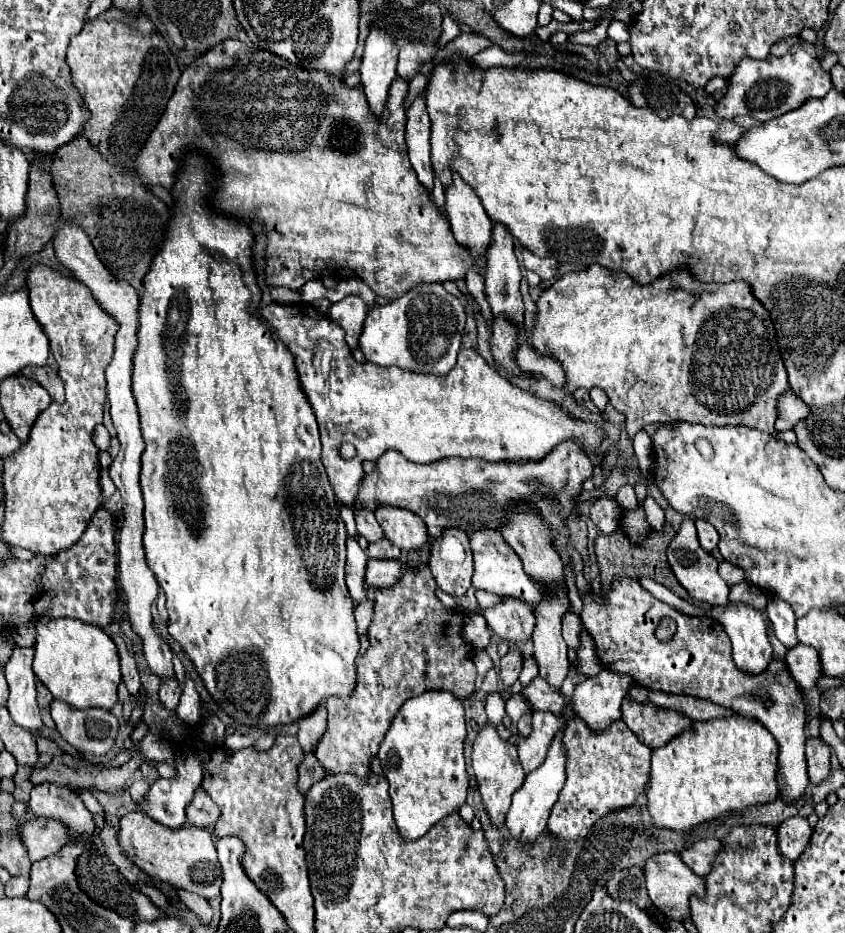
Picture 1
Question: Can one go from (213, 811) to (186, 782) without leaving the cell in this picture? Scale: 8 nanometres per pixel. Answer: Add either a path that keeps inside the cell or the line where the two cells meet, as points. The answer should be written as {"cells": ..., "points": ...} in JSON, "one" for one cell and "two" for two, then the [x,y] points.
{"cells":"two","points":[[187,824],[186,809],[188,808],[189,802],[192,801],[193,794],[196,792],[196,789],[201,788]]}

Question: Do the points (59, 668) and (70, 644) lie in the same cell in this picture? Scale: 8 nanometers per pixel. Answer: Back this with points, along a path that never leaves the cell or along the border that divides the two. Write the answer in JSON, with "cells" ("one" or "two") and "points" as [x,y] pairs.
{"cells":"one","points":[[60,660]]}

